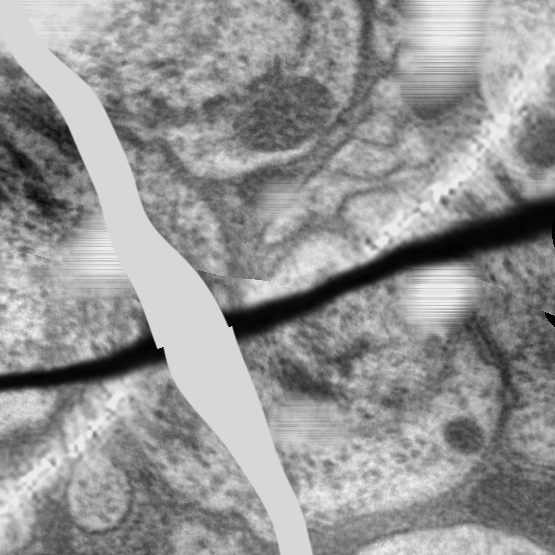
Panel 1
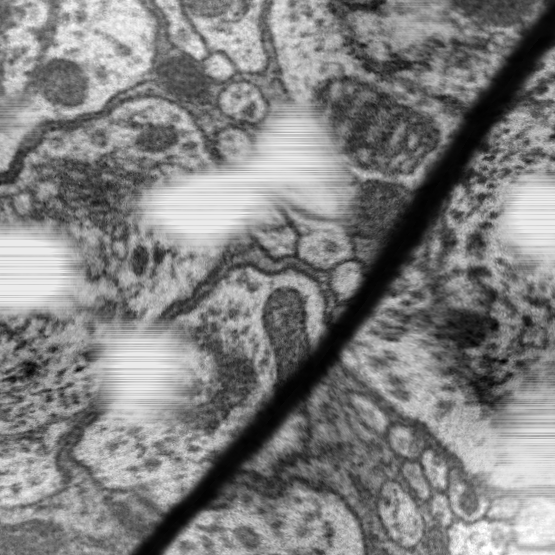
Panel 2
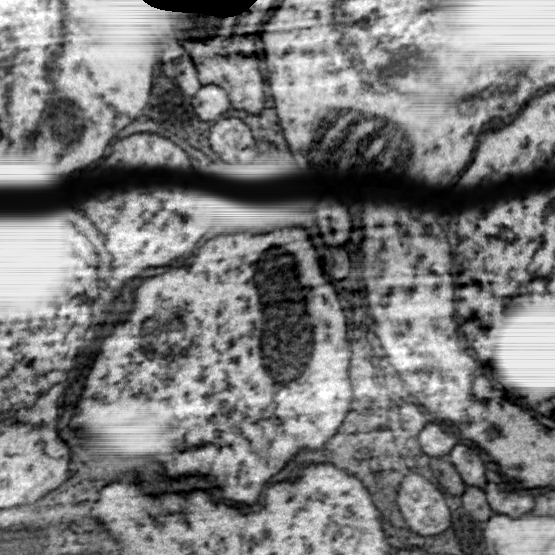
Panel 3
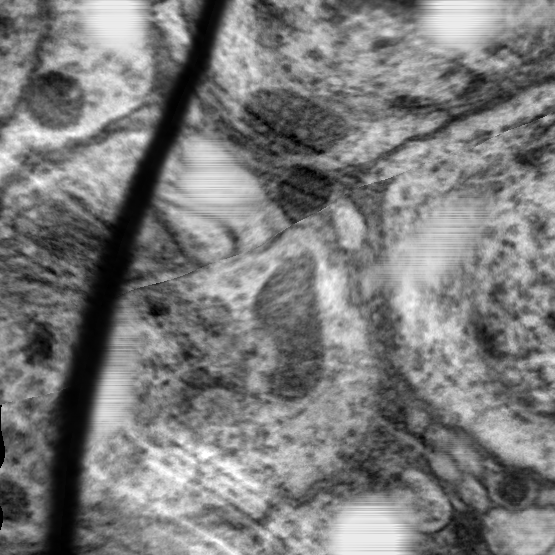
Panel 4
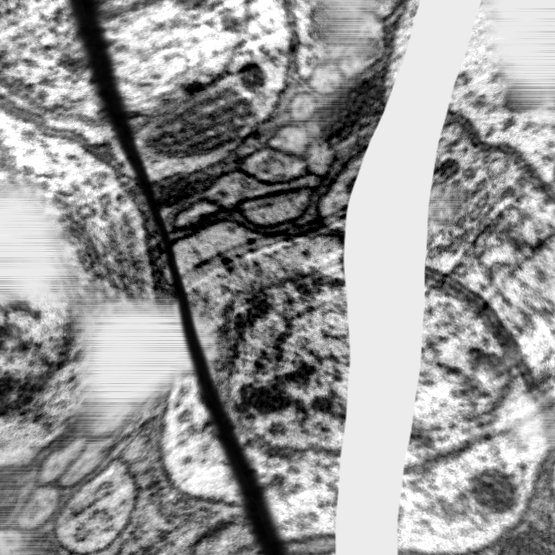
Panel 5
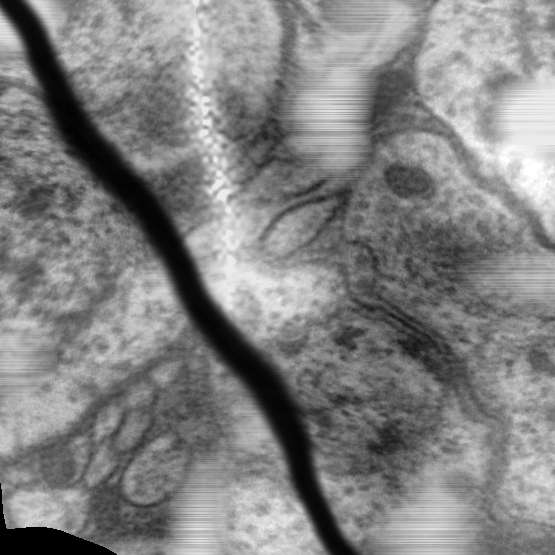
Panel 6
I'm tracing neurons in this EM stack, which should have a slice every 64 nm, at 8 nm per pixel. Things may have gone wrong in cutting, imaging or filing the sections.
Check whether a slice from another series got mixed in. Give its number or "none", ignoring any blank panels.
none

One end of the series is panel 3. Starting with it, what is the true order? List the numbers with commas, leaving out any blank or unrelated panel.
3, 2, 4, 6, 1, 5

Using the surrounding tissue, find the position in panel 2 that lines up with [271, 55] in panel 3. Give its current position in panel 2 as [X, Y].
[280, 27]

